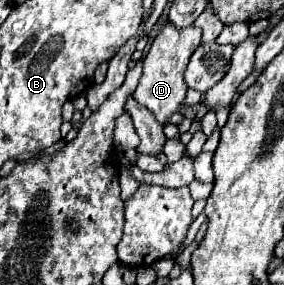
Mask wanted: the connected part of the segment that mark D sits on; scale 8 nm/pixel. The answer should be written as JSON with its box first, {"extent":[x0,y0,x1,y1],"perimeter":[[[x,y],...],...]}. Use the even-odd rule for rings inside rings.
{"extent":[133,24,201,126],"perimeter":[[[167,24],[157,38],[153,40],[145,60],[143,60],[143,76],[139,80],[137,90],[133,92],[133,98],[137,100],[139,106],[145,106],[155,118],[157,122],[161,122],[161,126],[169,124],[169,118],[181,108],[185,94],[189,90],[189,86],[185,86],[185,66],[193,54],[193,50],[197,50],[201,42],[201,30],[195,26],[189,26],[185,30],[177,30],[173,24]]]}

